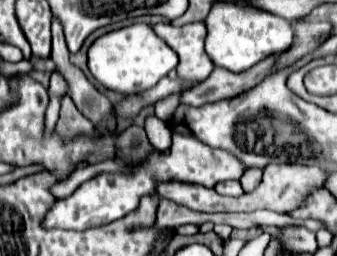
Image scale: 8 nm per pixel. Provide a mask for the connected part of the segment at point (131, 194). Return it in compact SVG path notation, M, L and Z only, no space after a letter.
M174 132L170 152L152 154L152 158L144 162L144 166L134 166L130 174L98 174L92 180L86 180L82 186L76 188L72 196L58 200L54 204L54 208L44 218L44 226L64 228L64 230L88 230L94 226L102 226L136 210L140 196L156 194L156 182L160 180L196 182L196 184L214 188L216 182L220 180L228 180L228 178L238 180L244 168L246 166L226 150L214 150L192 136Z

